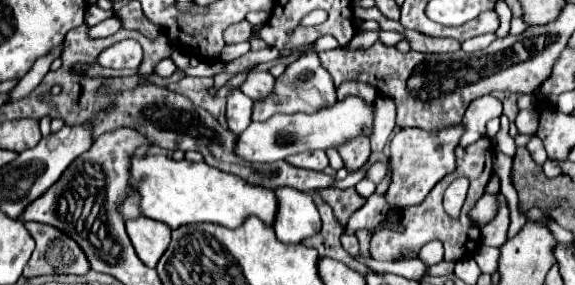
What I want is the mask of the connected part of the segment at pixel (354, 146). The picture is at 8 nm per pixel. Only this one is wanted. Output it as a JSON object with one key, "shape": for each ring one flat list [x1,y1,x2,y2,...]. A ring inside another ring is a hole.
{"shape":[[349,141,347,145,343,145,343,149,339,149,339,155,345,163,345,169,349,173,355,173,369,161,371,155,369,141]]}

